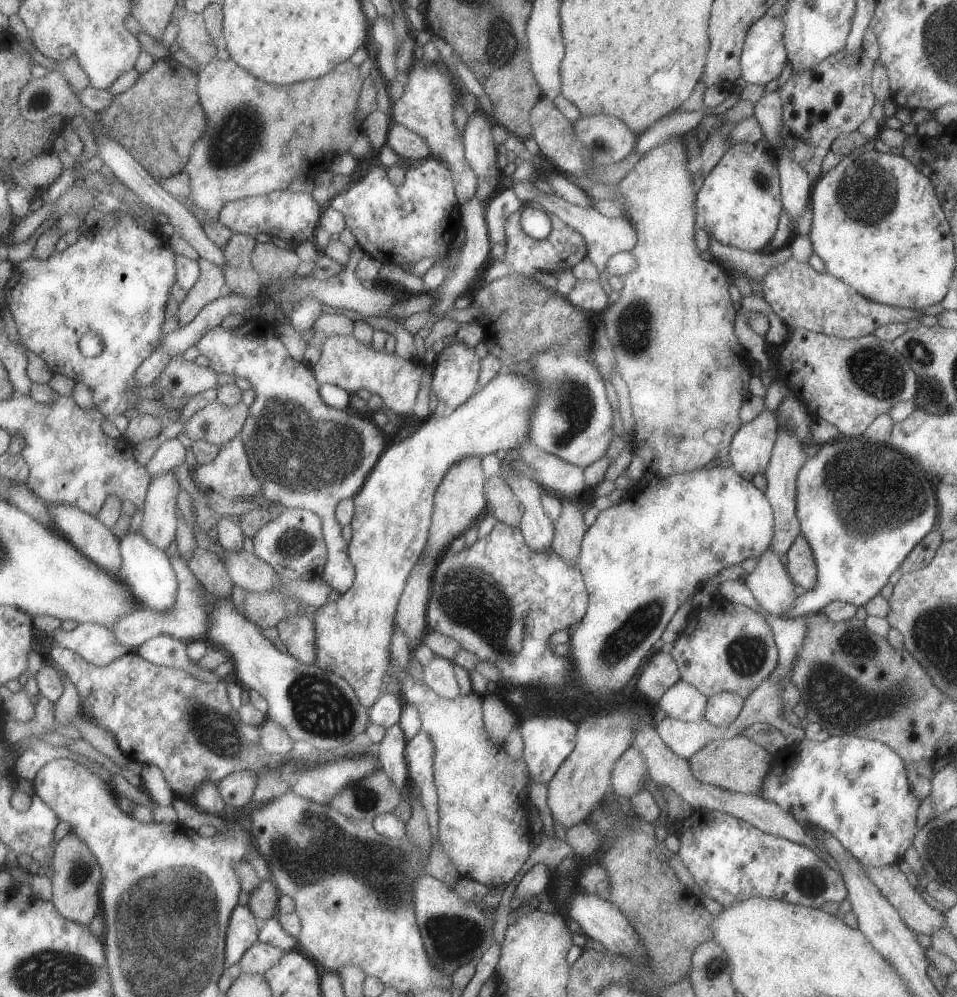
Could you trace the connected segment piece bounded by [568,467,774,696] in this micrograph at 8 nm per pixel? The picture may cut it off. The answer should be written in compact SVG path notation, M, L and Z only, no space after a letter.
M706 467L687 471L678 475L667 475L659 478L657 475L648 476L642 484L641 490L633 492L633 498L622 498L619 504L614 504L598 512L593 524L586 528L580 544L580 555L576 562L581 573L586 591L588 592L588 605L586 613L571 630L569 643L569 660L573 666L573 677L579 678L580 688L583 693L593 696L594 691L619 691L639 670L641 662L647 658L647 654L653 651L653 643L659 639L661 632L677 607L687 597L691 596L704 583L721 570L734 564L740 565L746 558L757 558L764 553L771 544L773 536L774 518L772 508L767 497L751 480L746 481L742 475L733 472L731 468Z

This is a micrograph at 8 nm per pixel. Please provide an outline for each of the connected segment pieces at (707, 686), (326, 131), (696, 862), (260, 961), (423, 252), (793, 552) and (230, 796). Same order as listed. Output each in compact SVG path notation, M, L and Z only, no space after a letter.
M716 592L710 603L695 616L689 618L687 628L673 641L670 655L673 657L680 679L694 686L707 698L718 692L734 692L744 699L776 667L778 650L771 627L764 616L747 606L733 603Z
M215 58L201 69L199 78L198 89L208 127L194 144L186 168L190 172L194 192L188 199L212 218L219 218L227 203L245 197L268 195L273 191L287 191L295 178L312 177L317 172L325 171L336 156L349 153L358 159L365 158L365 154L374 147L364 128L367 115L361 118L358 115L365 79L359 65L349 59L321 78L292 85L265 82L232 58L228 61Z
M699 808L682 821L671 826L680 842L677 856L702 890L704 896L715 900L723 907L747 900L749 897L763 897L811 907L821 908L825 901L840 903L846 894L842 876L832 870L819 855L803 845L787 839L761 832L747 822L736 819L721 811L704 811Z
M257 941L245 953L240 965L243 973L265 975L266 972L279 963L287 951L277 948L272 944Z
M429 156L421 160L417 168L409 168L403 184L399 186L393 186L387 176L387 170L388 167L382 164L375 166L360 182L352 184L347 191L336 194L329 205L345 215L349 230L366 252L382 260L384 264L392 263L400 267L427 257L433 259L434 264L449 260L449 253L453 252L453 238L457 236L460 223L456 184L452 172L449 172L449 165Z
M796 536L786 552L786 557L785 568L794 584L802 586L807 591L813 588L817 578L816 564L811 547L804 536Z
M237 771L226 776L217 786L226 804L239 809L251 805L258 778L253 771Z

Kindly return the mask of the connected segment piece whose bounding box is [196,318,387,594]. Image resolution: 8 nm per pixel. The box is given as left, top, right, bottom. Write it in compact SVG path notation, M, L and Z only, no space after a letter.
M249 318L239 328L228 329L223 325L212 328L196 345L201 354L209 359L209 366L214 371L241 376L251 382L257 396L250 406L251 416L240 437L245 443L253 472L264 484L263 496L266 500L287 508L307 508L322 516L324 537L328 544L328 563L321 577L330 587L343 594L355 582L356 566L350 557L350 542L343 538L343 525L337 518L336 510L343 499L360 494L360 490L368 482L368 476L387 450L387 440L371 418L361 418L352 408L339 410L330 407L321 396L322 384L314 369L302 361L293 360L293 356L287 352L287 346L277 336L275 325L271 321Z

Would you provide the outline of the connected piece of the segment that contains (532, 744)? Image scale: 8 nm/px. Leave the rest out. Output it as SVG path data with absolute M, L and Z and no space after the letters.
M532 713L519 722L518 727L523 742L522 759L525 761L530 780L548 782L573 750L578 726L563 716L536 716Z

